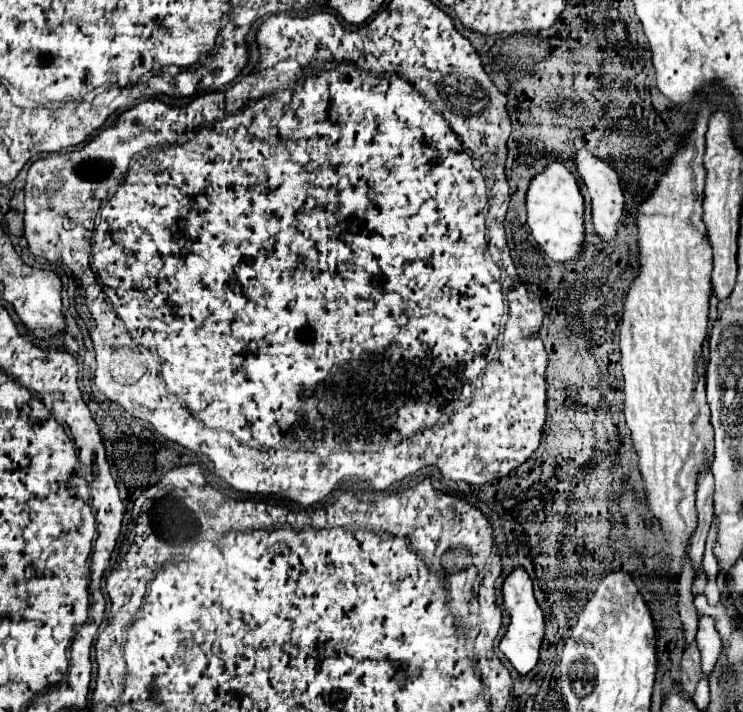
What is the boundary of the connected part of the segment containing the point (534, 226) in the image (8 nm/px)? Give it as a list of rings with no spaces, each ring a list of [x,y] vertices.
[[[560,160],[548,162],[548,166],[530,180],[526,190],[526,210],[534,240],[552,260],[564,264],[578,258],[584,242],[584,198],[574,174]]]

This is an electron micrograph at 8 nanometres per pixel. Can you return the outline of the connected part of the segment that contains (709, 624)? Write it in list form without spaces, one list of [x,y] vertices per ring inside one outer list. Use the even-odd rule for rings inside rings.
[[[700,616],[698,618],[698,634],[696,634],[696,642],[700,646],[702,652],[702,670],[708,676],[716,664],[718,652],[722,648],[722,640],[720,634],[716,632],[714,626],[714,618],[710,616]]]

